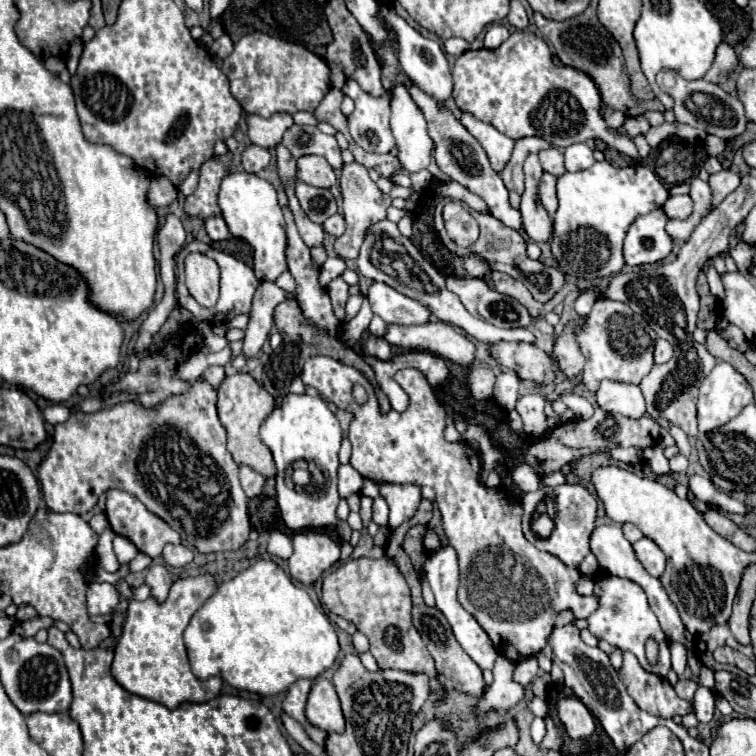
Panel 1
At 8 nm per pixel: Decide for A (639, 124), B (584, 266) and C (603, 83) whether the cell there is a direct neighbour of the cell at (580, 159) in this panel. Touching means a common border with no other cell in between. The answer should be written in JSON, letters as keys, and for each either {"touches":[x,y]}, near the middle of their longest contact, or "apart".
{"A":"apart","B":{"touches":[581,169]},"C":"apart"}

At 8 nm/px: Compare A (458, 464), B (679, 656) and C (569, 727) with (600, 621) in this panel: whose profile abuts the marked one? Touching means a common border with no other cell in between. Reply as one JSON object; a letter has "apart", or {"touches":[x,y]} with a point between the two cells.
{"A":{"touches":[596,606]},"B":{"touches":[670,655]},"C":"apart"}

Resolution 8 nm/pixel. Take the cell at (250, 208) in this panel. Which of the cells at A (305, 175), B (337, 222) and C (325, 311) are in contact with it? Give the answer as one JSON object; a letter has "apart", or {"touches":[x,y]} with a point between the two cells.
{"A":"apart","B":"apart","C":{"touches":[285,237]}}

